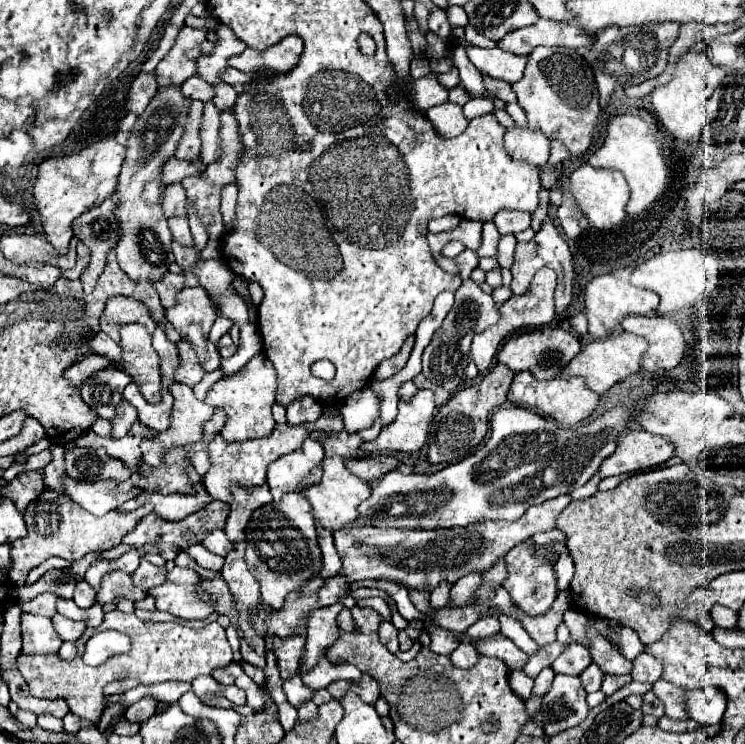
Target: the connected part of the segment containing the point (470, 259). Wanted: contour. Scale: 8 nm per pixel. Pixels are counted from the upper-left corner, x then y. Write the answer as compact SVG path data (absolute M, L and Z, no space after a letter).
M464 249L460 255L454 257L454 261L458 263L458 271L460 271L462 279L468 279L470 271L478 267L478 255L472 249Z

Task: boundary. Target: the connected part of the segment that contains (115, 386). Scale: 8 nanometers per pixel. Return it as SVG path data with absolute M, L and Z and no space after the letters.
M114 365L88 377L82 387L84 403L94 409L102 419L112 419L116 405L122 401L122 391L130 383L130 375L116 369Z

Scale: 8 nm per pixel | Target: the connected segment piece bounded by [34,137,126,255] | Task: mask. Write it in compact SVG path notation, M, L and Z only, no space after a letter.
M106 137L78 153L64 157L48 157L40 163L34 185L34 203L40 213L44 233L60 255L68 251L68 243L72 239L72 229L70 229L72 221L82 213L90 211L94 205L114 195L116 179L124 155L126 149L118 145L112 137Z

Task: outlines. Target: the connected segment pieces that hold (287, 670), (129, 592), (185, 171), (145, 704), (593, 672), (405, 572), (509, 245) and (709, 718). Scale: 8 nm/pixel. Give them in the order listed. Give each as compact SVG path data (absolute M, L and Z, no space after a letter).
M298 635L294 637L288 637L288 639L280 639L280 637L272 637L274 641L274 655L276 655L276 665L280 669L280 677L282 679L288 679L292 675L298 673L298 659L304 651L304 645L306 641Z
M108 571L106 577L102 577L100 591L96 595L96 601L100 605L110 603L110 601L120 601L120 599L130 599L130 601L140 601L148 593L132 585L132 577L126 571Z
M170 157L162 167L162 183L164 185L180 183L188 175L198 175L198 169L196 169L196 165L192 165L190 161L184 161L184 159Z
M142 697L140 701L132 703L132 705L126 709L124 719L126 719L126 721L138 721L138 723L142 723L142 721L146 721L146 719L150 719L150 717L154 715L156 703L158 703L158 701L156 701L154 697Z
M592 663L590 667L586 667L586 669L582 671L582 675L580 675L580 681L582 681L586 693L598 691L600 685L602 685L602 677L604 677L604 673L600 671L600 667L598 667L596 663Z
M568 495L544 501L542 505L534 505L530 507L522 519L510 523L510 521L480 521L480 523L472 523L468 527L452 527L452 529L438 529L438 531L410 531L410 529L378 529L378 527L352 527L352 529L342 529L342 531L334 531L334 543L338 549L338 555L342 557L342 571L340 575L346 577L346 581L362 581L362 579L388 579L388 581L396 581L414 589L422 589L422 587L430 587L434 589L440 581L448 581L448 583L456 583L460 577L468 575L468 573L486 573L490 569L490 565L502 557L506 557L506 553L528 541L534 533L540 531L548 531L548 519L556 519L564 507L568 507L572 499Z
M502 235L500 241L498 241L498 253L496 253L496 259L500 263L500 267L512 267L512 261L514 261L514 245L516 245L516 239L514 235Z
M708 687L698 691L688 691L686 695L686 713L690 719L702 725L720 723L726 709L726 697L720 689Z

